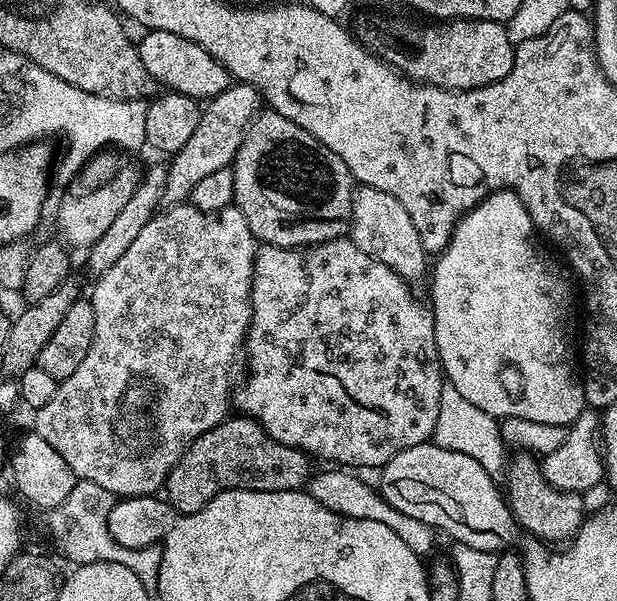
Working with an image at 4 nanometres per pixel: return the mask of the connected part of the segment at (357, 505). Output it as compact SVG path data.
M342 467L323 469L326 470L323 473L315 472L308 482L308 492L312 495L312 499L316 499L316 503L328 507L328 511L338 513L342 517L372 519L372 523L384 523L384 527L388 527L396 535L400 535L400 539L404 539L404 543L408 543L408 547L412 547L412 551L417 557L429 558L429 553L434 549L435 530L431 529L429 525L420 523L420 519L412 519L412 515L404 515L404 511L396 511L383 499L381 492L375 486L373 489L368 482L361 481L358 478L361 476L357 472L347 471Z

